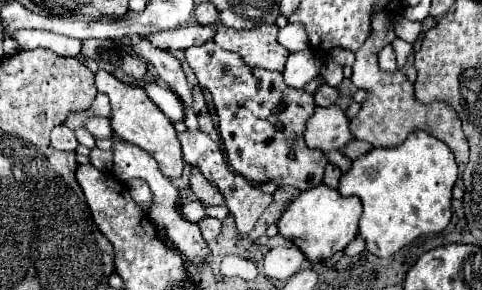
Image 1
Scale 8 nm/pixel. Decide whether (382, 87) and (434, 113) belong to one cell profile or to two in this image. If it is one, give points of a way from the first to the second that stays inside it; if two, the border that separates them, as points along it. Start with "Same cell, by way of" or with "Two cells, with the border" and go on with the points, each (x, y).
Same cell, by way of (406, 101), (425, 109)

